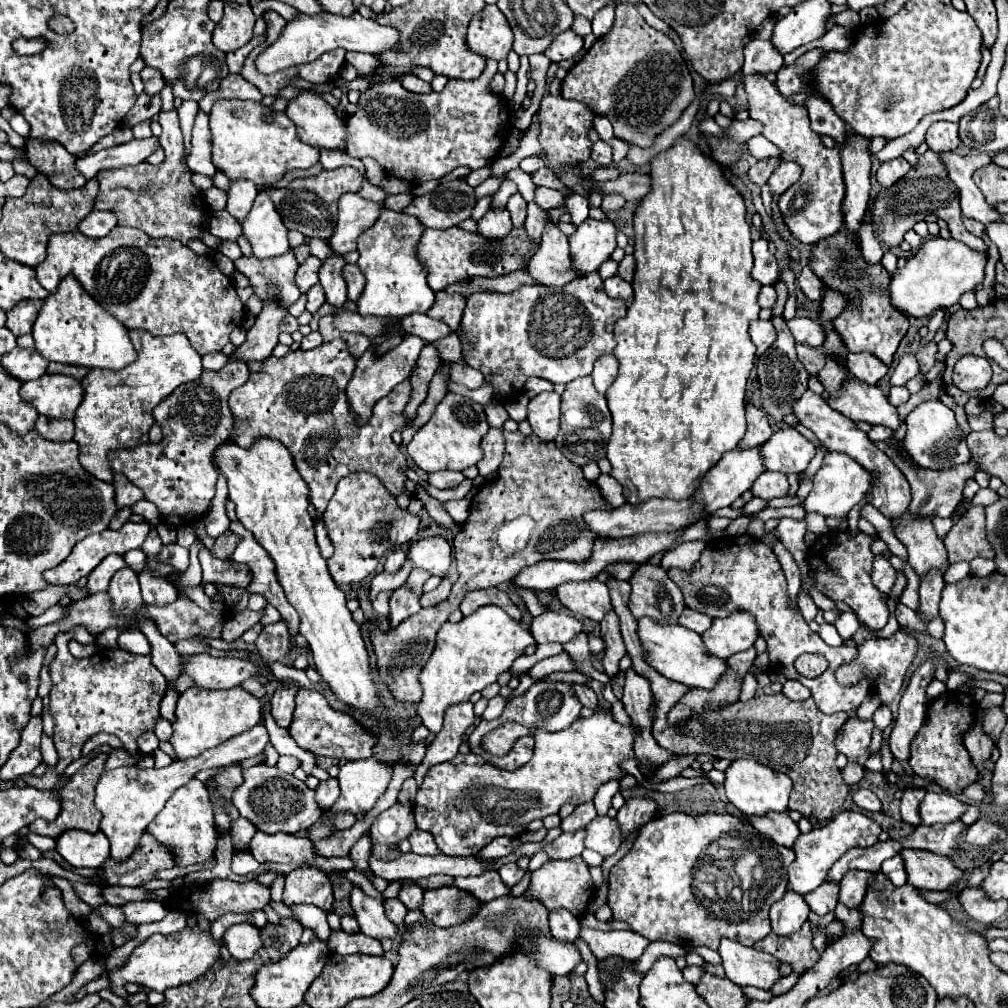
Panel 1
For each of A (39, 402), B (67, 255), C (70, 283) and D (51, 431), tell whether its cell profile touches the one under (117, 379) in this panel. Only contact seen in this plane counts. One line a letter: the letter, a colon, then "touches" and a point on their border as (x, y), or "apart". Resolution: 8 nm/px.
A: touches (82, 401)
B: touches (170, 335)
C: touches (126, 365)
D: touches (73, 429)

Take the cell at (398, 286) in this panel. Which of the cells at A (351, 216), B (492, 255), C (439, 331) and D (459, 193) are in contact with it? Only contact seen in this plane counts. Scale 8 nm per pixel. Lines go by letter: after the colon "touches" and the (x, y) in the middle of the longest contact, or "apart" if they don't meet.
A: touches (367, 228)
B: touches (423, 263)
C: touches (411, 313)
D: touches (415, 217)

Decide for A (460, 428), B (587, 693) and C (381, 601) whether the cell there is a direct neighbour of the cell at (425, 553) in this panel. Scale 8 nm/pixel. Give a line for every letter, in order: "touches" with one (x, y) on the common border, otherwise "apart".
A: apart
B: apart
C: apart

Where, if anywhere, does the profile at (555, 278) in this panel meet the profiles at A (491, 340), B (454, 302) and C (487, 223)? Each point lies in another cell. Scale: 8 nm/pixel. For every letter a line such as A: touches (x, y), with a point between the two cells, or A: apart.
A: touches (558, 286)
B: apart
C: apart

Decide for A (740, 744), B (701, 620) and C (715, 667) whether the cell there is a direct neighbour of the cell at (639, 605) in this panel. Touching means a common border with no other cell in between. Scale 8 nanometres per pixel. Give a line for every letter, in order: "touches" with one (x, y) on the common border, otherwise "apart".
A: touches (628, 601)
B: touches (680, 615)
C: touches (657, 622)

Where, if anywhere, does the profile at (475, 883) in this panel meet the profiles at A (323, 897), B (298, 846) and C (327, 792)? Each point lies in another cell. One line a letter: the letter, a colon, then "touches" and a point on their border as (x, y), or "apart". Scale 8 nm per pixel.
A: apart
B: apart
C: apart

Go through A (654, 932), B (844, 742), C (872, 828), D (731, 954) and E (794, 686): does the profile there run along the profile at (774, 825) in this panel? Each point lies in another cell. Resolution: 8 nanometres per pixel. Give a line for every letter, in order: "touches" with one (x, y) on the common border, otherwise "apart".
A: touches (766, 835)
B: apart
C: touches (795, 841)
D: apart
E: apart

